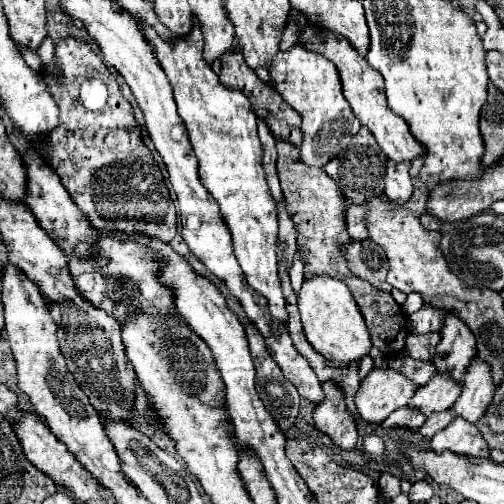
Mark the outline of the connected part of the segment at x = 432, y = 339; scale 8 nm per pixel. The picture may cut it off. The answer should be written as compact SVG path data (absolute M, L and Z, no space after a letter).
M428 332L428 334L408 334L406 336L406 348L404 352L416 360L432 360L434 350L440 342L438 332Z

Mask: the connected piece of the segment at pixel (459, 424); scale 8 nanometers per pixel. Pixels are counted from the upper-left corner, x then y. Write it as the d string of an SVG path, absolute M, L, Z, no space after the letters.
M454 418L450 422L450 426L436 432L430 440L430 446L436 452L452 450L452 452L458 452L458 454L478 456L478 458L486 458L488 452L490 452L480 430L474 424L466 422L464 418Z

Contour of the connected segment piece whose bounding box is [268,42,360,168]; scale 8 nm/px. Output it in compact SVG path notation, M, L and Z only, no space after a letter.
M296 42L292 48L280 52L268 66L270 76L276 82L276 90L282 98L302 116L304 142L300 146L300 156L304 164L322 168L332 156L336 156L352 136L360 130L348 100L342 94L342 80L338 68L326 60L322 54L308 50L302 42Z

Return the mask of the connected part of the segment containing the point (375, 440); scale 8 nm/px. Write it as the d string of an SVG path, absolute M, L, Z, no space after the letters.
M365 436L363 439L363 448L366 452L385 459L385 444L379 436Z

